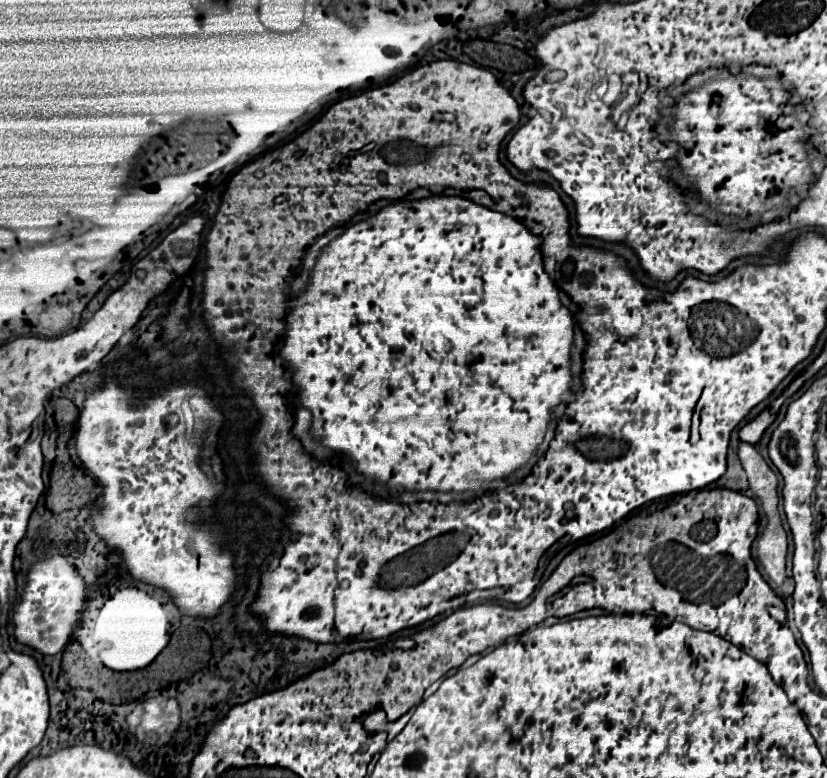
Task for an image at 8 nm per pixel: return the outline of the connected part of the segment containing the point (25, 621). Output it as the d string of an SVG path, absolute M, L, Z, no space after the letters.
M62 557L40 561L32 565L28 583L20 603L14 607L14 635L20 643L38 649L44 655L54 655L64 649L78 627L80 613L86 603L84 581L78 577L74 567Z

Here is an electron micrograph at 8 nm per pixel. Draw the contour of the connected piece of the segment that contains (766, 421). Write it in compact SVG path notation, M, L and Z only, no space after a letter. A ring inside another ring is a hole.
M764 409L762 413L758 413L752 421L748 421L748 423L738 431L740 439L746 441L746 443L756 443L756 441L762 437L762 433L766 431L766 427L774 421L774 417L776 417L776 411L774 411L774 409Z

